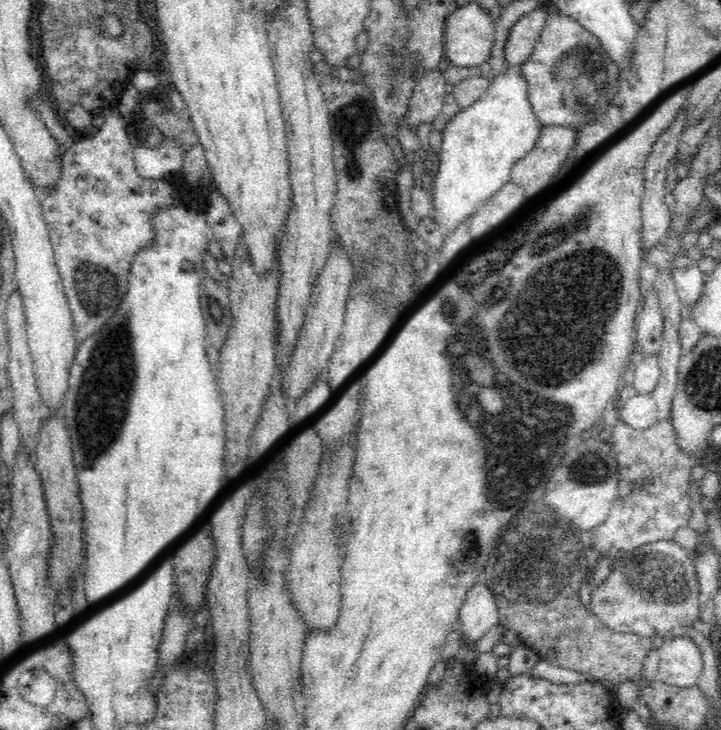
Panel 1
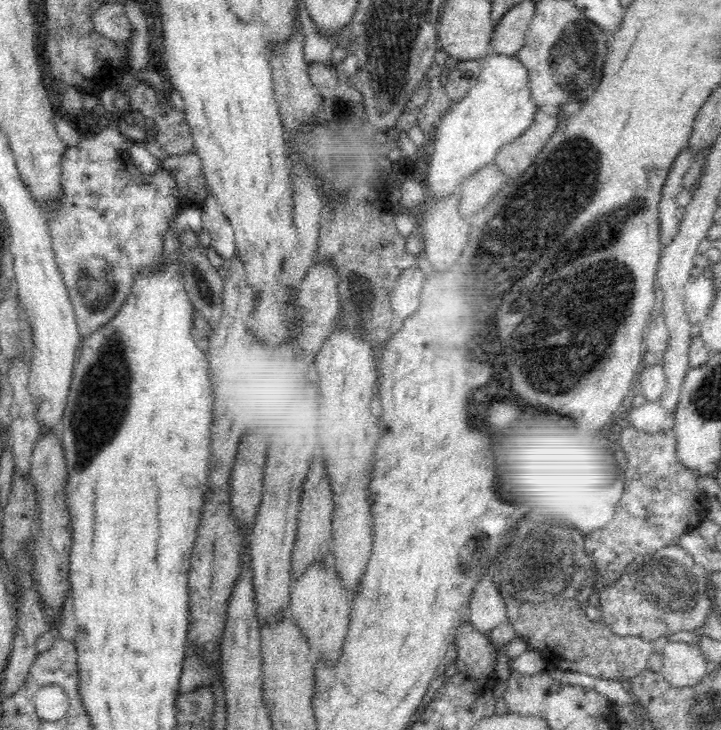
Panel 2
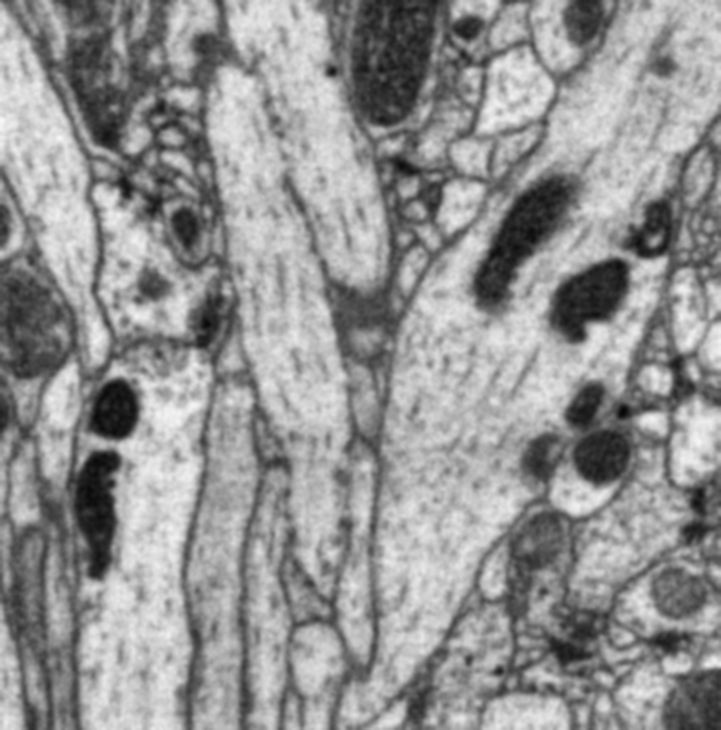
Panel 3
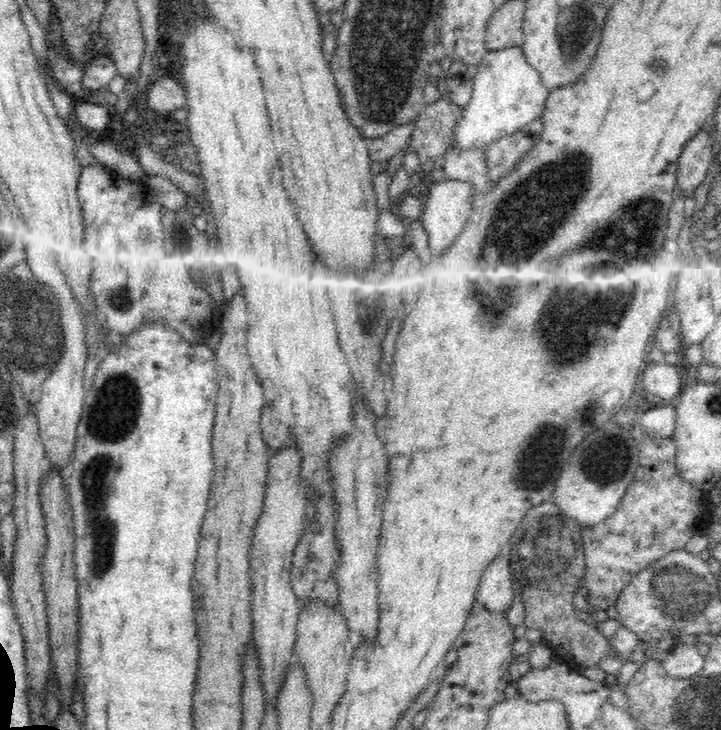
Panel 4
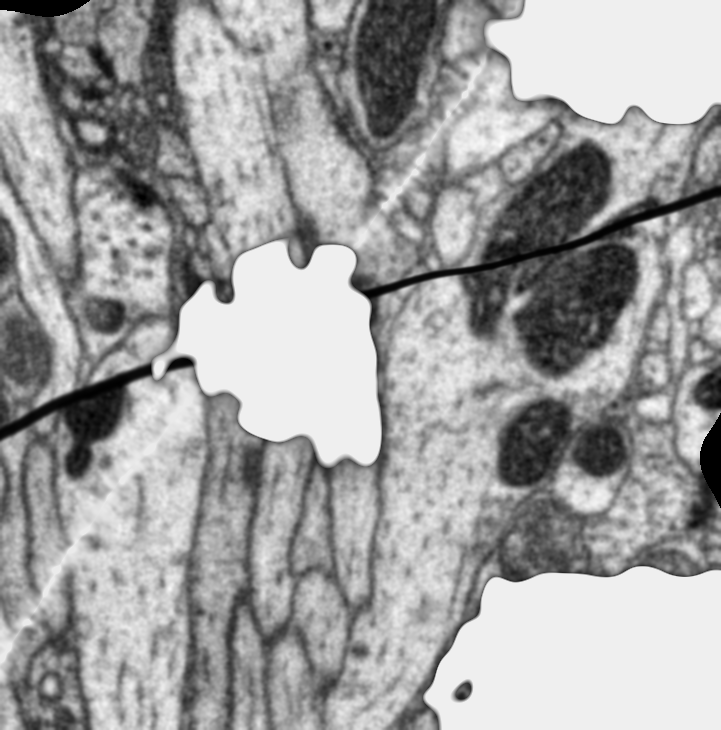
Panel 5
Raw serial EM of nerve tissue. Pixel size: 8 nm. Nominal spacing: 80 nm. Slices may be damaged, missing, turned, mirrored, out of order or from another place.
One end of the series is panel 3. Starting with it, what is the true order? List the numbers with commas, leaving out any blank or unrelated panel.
3, 4, 5, 2, 1

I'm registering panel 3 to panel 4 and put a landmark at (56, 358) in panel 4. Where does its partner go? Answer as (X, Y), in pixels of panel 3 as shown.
(51, 358)

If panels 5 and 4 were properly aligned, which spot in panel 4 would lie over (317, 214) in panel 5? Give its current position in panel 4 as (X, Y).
(312, 198)

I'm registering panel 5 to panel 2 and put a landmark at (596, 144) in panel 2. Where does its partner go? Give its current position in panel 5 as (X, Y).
(604, 151)

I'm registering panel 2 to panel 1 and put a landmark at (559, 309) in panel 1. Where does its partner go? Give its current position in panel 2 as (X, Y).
(570, 322)

